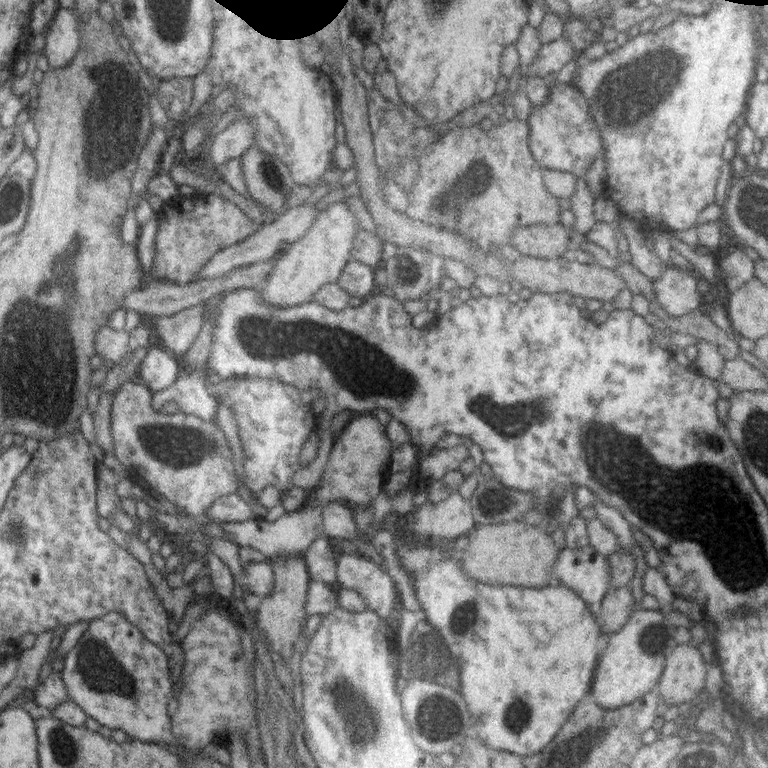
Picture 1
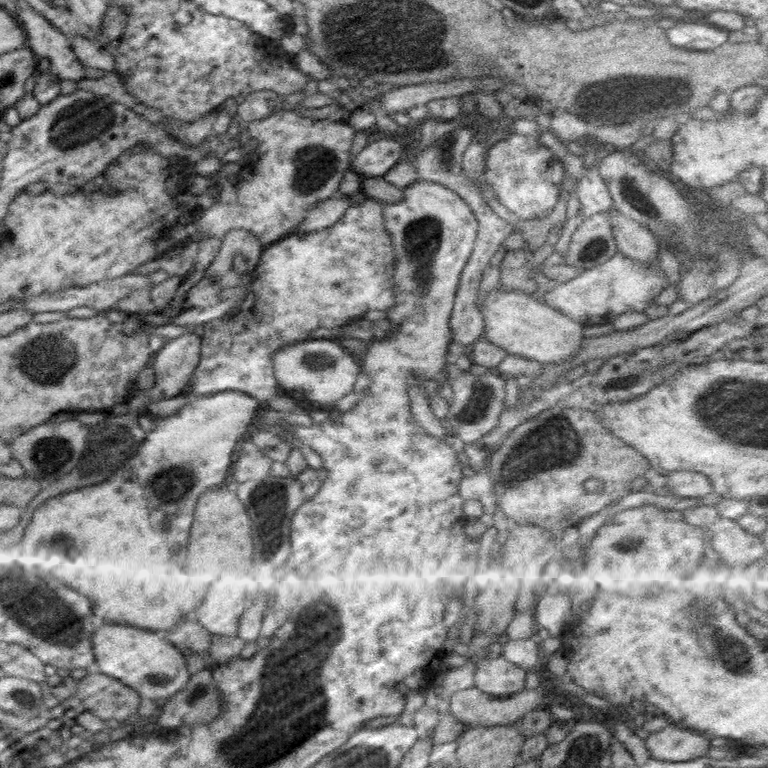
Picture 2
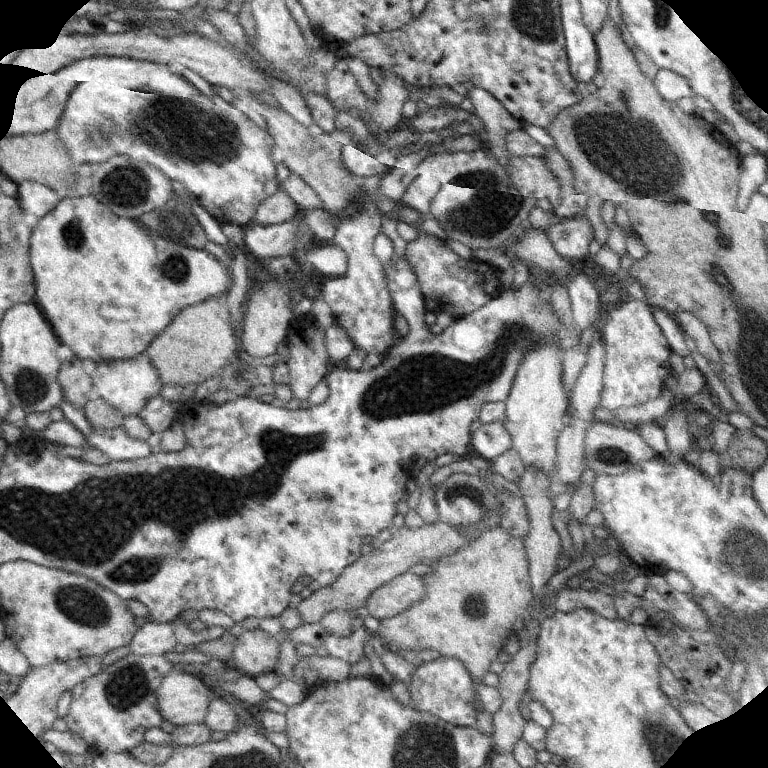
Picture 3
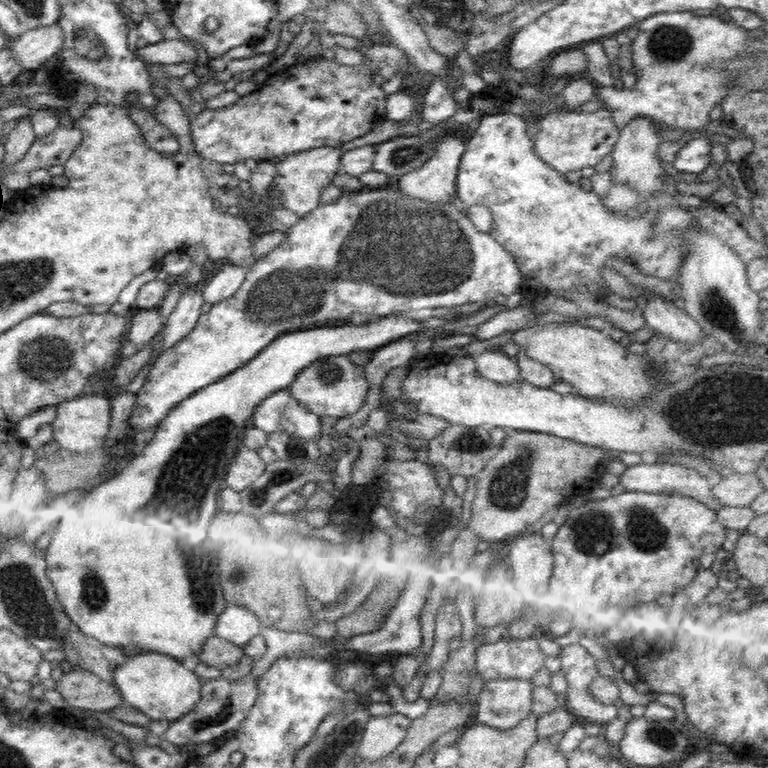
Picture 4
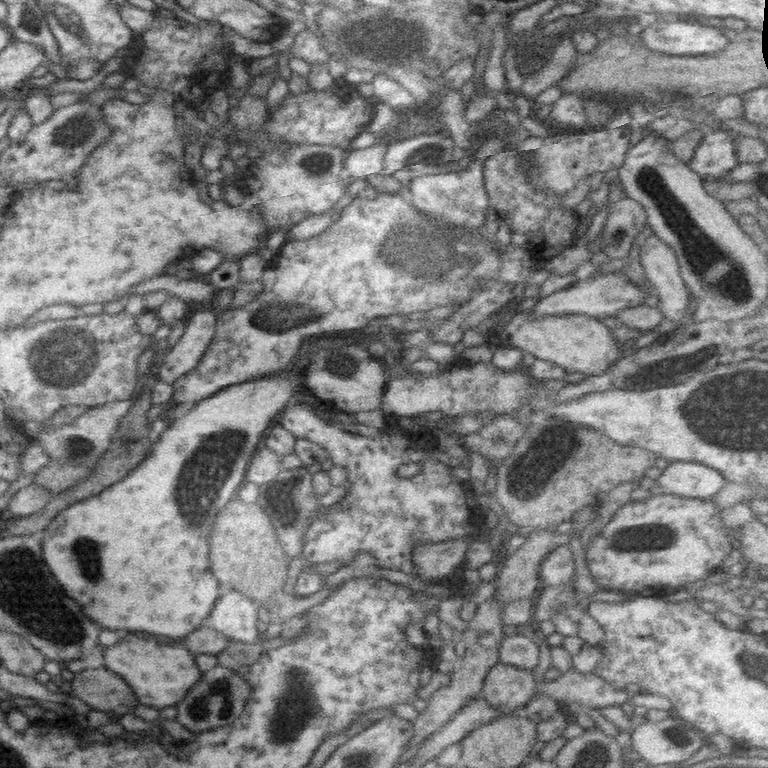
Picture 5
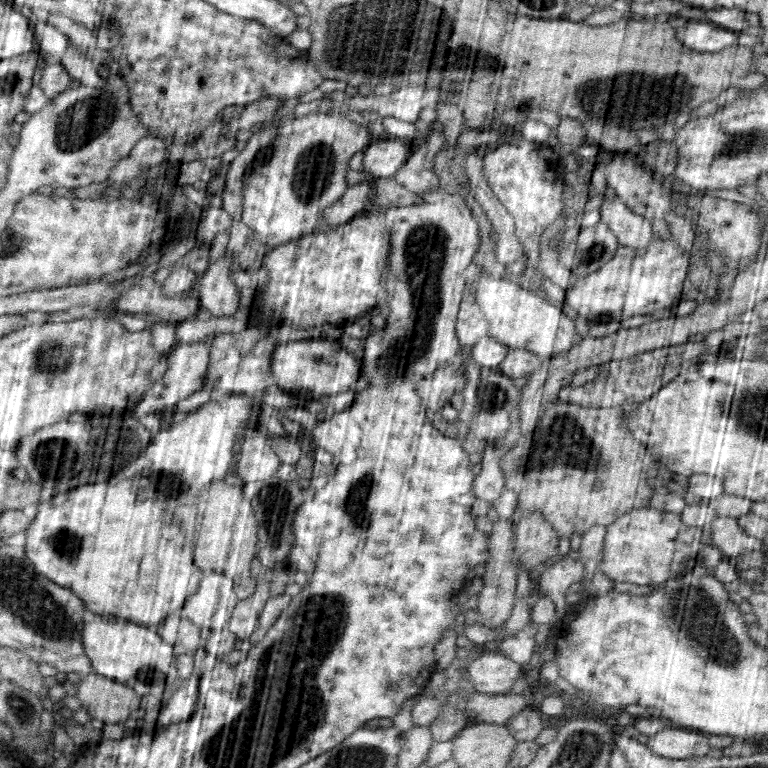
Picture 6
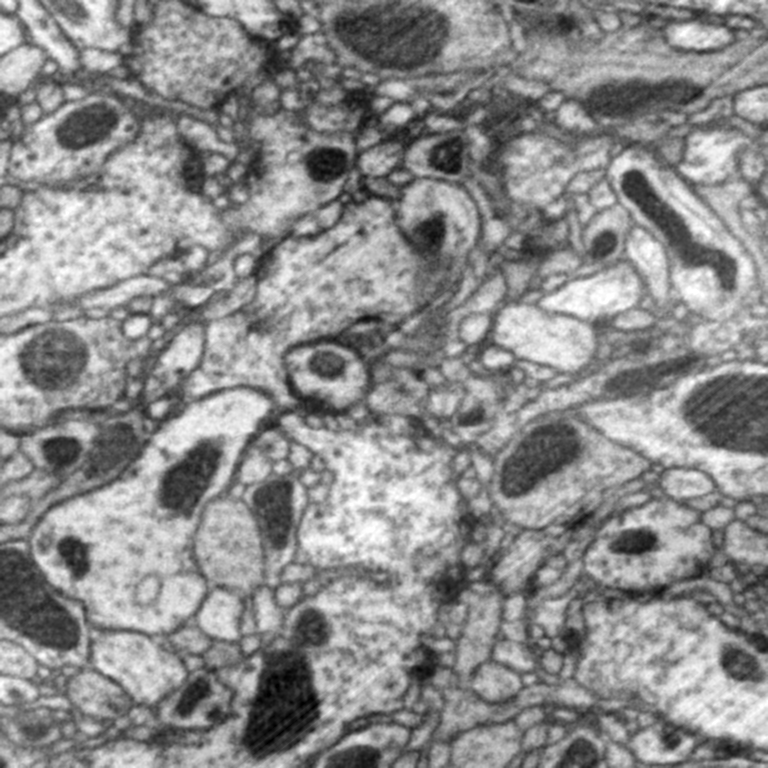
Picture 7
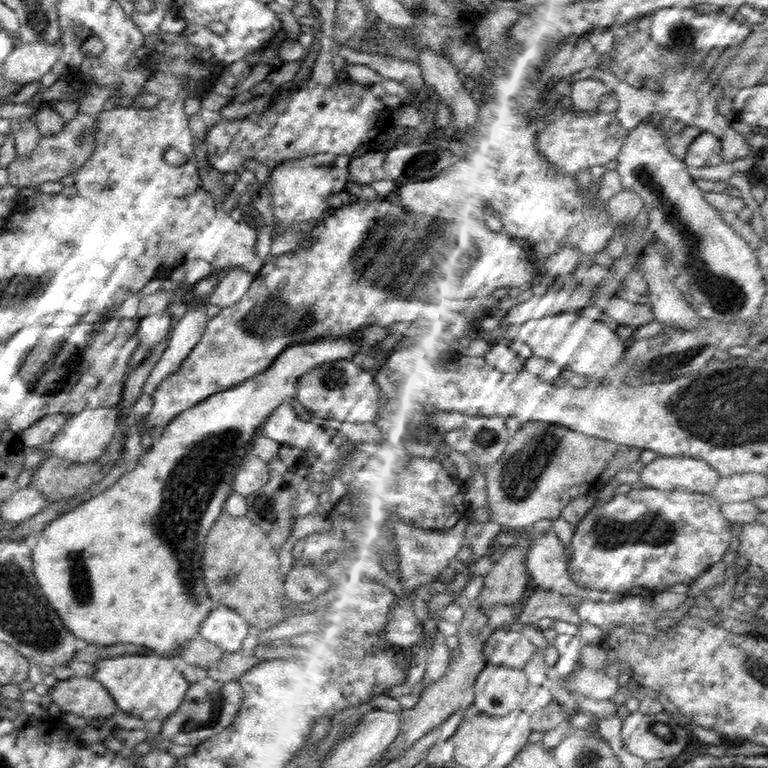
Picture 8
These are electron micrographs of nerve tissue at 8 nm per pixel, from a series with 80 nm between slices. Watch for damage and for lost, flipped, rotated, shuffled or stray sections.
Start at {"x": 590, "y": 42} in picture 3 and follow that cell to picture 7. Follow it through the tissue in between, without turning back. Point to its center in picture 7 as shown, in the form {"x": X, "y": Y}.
{"x": 257, "y": 14}

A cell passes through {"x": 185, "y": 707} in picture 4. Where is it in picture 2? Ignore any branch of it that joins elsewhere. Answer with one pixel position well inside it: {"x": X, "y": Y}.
{"x": 156, "y": 669}

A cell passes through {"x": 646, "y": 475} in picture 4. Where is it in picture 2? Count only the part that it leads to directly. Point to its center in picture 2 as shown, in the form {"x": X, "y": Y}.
{"x": 687, "y": 484}

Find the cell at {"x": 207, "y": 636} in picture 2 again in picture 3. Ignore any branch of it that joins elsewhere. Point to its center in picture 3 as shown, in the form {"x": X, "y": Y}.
{"x": 76, "y": 387}

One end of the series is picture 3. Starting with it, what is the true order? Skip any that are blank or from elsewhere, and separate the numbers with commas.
3, 1, 6, 2, 7, 5, 8, 4

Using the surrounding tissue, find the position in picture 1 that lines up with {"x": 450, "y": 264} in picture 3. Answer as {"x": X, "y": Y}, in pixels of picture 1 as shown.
{"x": 261, "y": 436}

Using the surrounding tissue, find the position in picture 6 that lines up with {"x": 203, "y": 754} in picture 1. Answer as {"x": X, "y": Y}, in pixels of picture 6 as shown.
{"x": 3, "y": 228}

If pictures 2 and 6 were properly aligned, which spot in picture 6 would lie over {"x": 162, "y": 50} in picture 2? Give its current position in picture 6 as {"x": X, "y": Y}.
{"x": 168, "y": 50}

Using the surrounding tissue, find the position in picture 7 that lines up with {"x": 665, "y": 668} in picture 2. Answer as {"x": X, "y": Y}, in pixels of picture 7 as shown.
{"x": 659, "y": 668}

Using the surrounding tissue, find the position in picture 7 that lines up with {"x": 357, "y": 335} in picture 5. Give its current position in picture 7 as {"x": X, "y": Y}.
{"x": 347, "y": 337}

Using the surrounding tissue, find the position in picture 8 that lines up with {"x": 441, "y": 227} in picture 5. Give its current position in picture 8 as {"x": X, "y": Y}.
{"x": 429, "y": 236}

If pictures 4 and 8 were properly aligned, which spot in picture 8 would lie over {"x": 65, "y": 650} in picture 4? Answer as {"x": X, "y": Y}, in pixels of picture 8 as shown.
{"x": 54, "y": 655}

